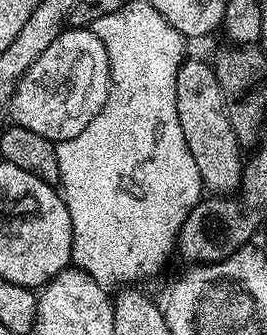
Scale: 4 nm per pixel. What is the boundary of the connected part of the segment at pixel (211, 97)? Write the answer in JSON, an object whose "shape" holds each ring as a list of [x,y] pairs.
{"shape":[[[188,60],[176,69],[176,109],[178,122],[182,122],[182,134],[186,134],[186,146],[190,146],[190,154],[194,154],[194,162],[198,166],[201,185],[208,188],[209,193],[223,194],[231,189],[237,169],[246,164],[240,158],[242,144],[238,139],[237,129],[228,121],[226,101],[218,86],[216,69],[204,60]]]}

